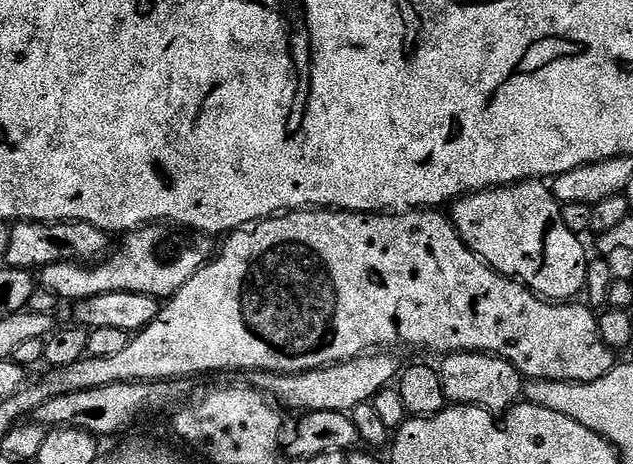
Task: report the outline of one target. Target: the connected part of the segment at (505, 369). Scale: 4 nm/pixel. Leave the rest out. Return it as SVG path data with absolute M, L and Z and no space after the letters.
M457 351L451 355L443 356L439 362L438 370L442 377L442 389L446 393L449 404L485 407L493 413L503 413L509 407L515 407L517 403L521 402L525 380L522 378L520 370L514 365L510 365L510 361L500 359L496 355L486 355L483 351Z

